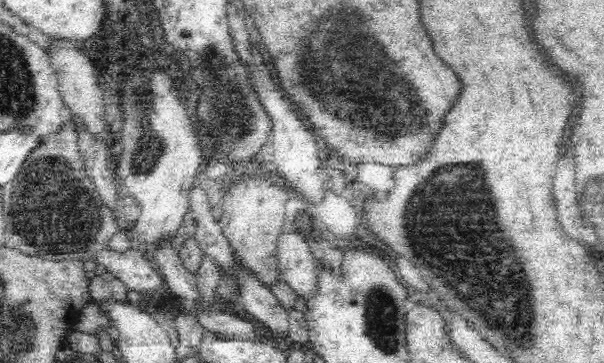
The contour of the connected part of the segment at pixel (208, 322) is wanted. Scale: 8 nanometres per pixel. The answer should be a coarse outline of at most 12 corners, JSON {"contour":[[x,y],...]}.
{"contour":[[222,307],[202,311],[206,331],[236,340],[269,336],[264,324],[240,319]]}

